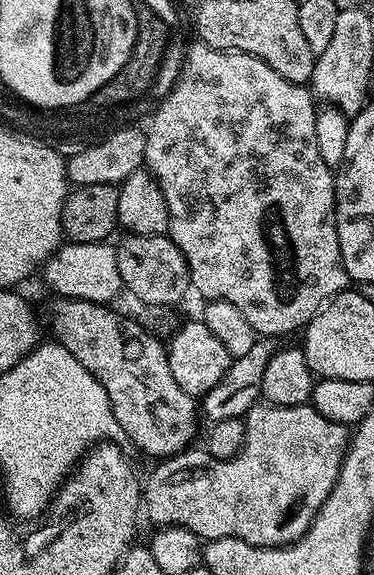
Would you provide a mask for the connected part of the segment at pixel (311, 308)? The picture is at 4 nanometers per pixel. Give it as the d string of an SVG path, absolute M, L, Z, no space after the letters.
M198 39L192 41L187 49L187 58L183 61L183 70L179 73L179 82L156 107L151 117L151 126L145 129L145 168L157 179L161 195L165 195L165 207L169 207L167 233L171 241L177 243L181 255L185 255L191 276L191 289L199 292L203 299L225 299L225 303L233 303L255 328L255 332L264 338L281 339L286 333L298 334L328 301L344 292L349 285L335 226L335 173L322 161L321 151L317 151L316 98L307 85L298 85L277 75L273 67L253 55L209 47Z

